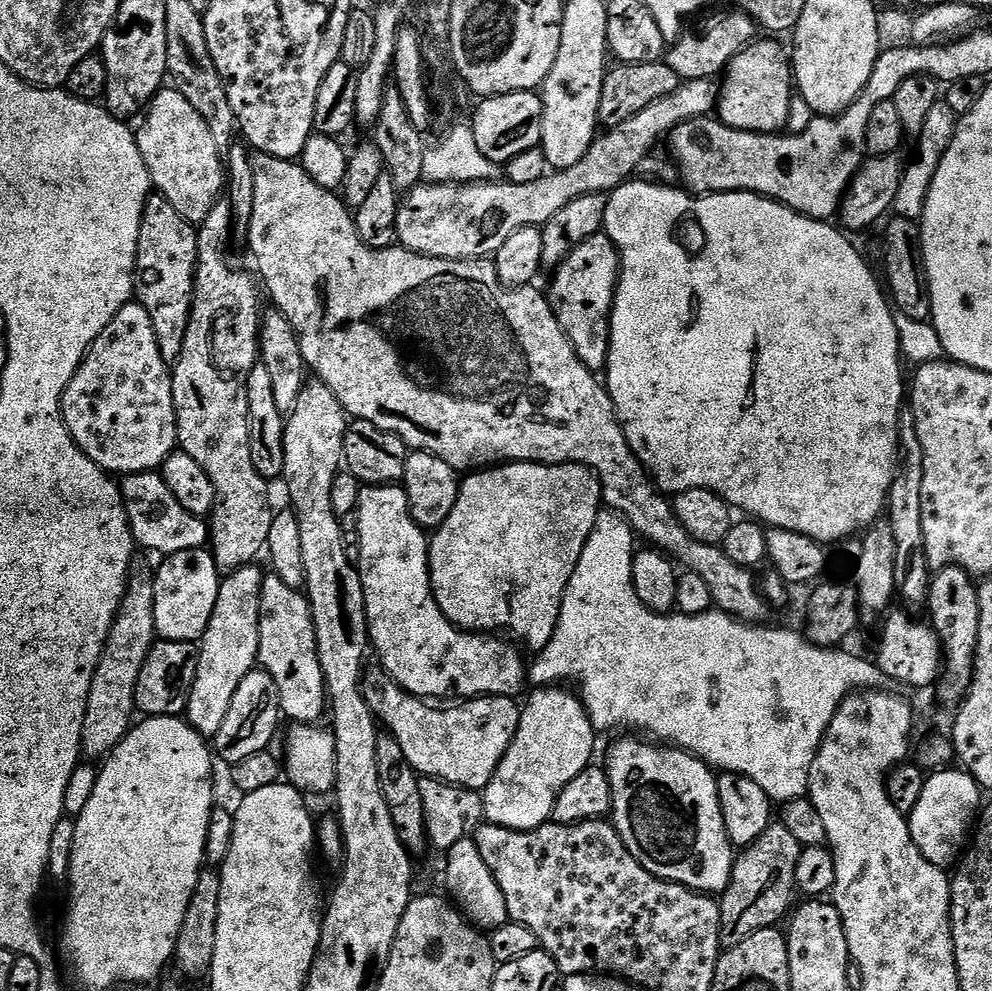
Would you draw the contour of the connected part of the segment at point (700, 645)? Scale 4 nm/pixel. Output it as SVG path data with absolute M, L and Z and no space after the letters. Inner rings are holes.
M601 510L598 514L598 522L594 522L594 530L582 550L582 558L578 558L578 566L566 586L558 626L554 630L548 645L540 652L535 653L536 665L533 668L531 665L527 669L527 679L531 683L533 680L533 685L537 689L567 684L575 686L574 684L577 684L580 687L576 687L580 701L584 704L589 720L597 733L612 732L615 728L633 728L636 731L633 733L643 734L661 745L680 748L684 752L689 752L691 756L697 756L713 770L719 770L721 773L733 772L739 776L745 776L750 782L756 782L758 786L762 786L762 790L766 790L769 800L773 802L801 799L808 790L810 766L820 748L820 739L824 737L845 696L853 690L879 690L895 693L898 688L896 680L887 676L871 659L863 660L862 657L855 656L852 652L840 652L844 650L839 647L820 648L816 644L811 644L807 636L799 631L796 633L791 632L788 628L760 628L764 626L736 620L719 610L709 610L697 616L652 612L640 601L634 590L634 582L632 581L634 547L632 548L632 540L634 541L632 527L628 525L627 520L619 512Z

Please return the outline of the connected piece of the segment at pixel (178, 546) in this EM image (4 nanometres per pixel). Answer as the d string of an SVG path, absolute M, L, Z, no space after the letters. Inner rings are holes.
M159 471L135 472L133 476L123 477L118 485L132 539L139 547L141 544L142 547L157 552L157 557L167 558L182 550L203 548L209 543L209 521L203 516L190 514L190 510L182 510L178 498L170 494L170 486L166 486Z

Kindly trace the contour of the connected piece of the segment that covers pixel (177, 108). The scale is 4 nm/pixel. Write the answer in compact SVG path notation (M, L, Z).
M173 86L161 87L140 122L140 128L135 129L136 141L153 189L167 198L182 218L198 226L206 214L210 214L226 188L226 168L218 160L209 127L202 120L202 115Z

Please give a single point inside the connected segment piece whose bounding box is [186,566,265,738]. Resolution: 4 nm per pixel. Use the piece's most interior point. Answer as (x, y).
(229, 650)

